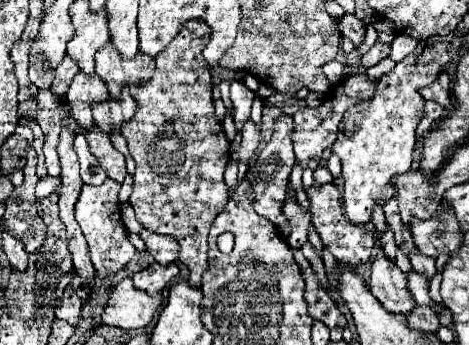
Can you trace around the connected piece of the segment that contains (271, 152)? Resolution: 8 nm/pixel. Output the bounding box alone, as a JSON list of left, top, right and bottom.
[248,115,294,237]

